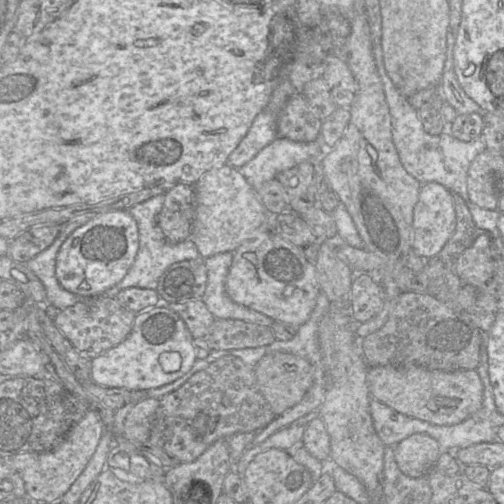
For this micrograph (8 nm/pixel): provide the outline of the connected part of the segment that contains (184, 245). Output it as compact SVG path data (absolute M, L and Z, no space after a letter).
M163 194L153 196L141 203L138 203L127 211L135 219L139 234L139 248L134 259L133 264L129 268L124 278L105 291L102 295L115 298L116 294L126 288L138 287L145 289L156 289L158 280L164 271L172 264L184 260L197 259L200 254L196 245L190 240L173 244L167 241L161 229L157 225L157 215L162 209L165 196Z

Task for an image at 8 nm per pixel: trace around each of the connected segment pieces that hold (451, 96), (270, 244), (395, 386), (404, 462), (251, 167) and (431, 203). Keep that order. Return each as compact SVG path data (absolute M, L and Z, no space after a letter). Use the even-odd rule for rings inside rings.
M448 32L446 36L446 60L437 85L439 95L445 103L451 105L458 114L478 113L483 115L488 112L472 100L460 86L454 71L454 51L447 51Z
M263 232L230 252L233 259L225 288L233 302L294 327L309 319L320 287L314 264L298 247L274 232Z
M417 365L374 366L368 368L371 398L409 417L439 426L463 422L482 406L483 384L475 370L442 371Z
M413 434L394 446L400 471L410 478L420 478L435 466L443 449L426 434Z
M277 137L238 170L255 188L303 161L319 161L326 151L320 139L296 142Z
M437 182L422 184L413 210L411 248L422 258L430 258L441 251L456 226L453 193Z

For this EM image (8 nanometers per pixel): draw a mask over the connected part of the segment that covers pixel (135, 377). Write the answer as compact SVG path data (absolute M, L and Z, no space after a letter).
M158 305L137 313L127 338L91 359L91 380L105 388L149 390L182 377L196 359L196 347L184 321L166 306Z

